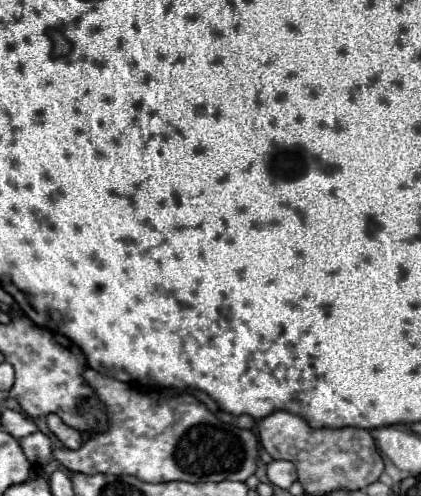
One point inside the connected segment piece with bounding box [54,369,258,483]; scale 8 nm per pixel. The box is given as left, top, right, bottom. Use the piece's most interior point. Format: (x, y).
(157, 438)

